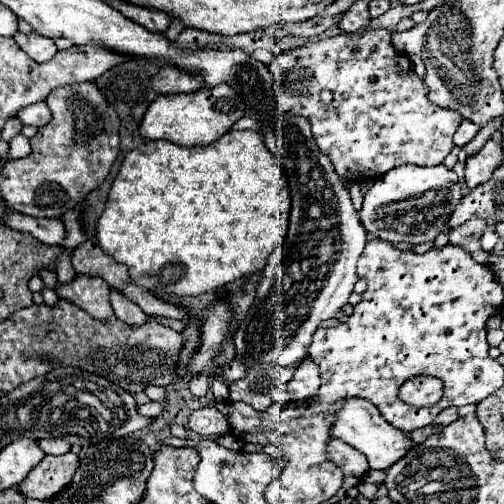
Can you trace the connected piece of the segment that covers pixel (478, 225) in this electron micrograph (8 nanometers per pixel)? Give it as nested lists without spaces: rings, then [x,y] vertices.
[[[470,219],[464,225],[450,229],[448,237],[450,237],[452,245],[468,249],[478,263],[488,263],[488,253],[482,251],[482,245],[480,245],[480,237],[482,237],[484,229],[486,229],[486,221]]]

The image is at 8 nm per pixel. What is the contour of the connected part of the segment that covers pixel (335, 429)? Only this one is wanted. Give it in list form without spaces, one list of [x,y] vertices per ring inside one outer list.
[[[344,399],[336,403],[336,407],[336,423],[330,429],[330,435],[364,453],[370,469],[388,469],[414,447],[414,441],[404,431],[398,431],[390,423],[386,423],[372,403],[364,399]]]

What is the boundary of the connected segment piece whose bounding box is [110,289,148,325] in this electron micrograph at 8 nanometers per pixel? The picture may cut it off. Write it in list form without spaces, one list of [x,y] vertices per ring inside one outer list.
[[[110,289],[110,303],[114,307],[116,317],[122,319],[122,321],[126,321],[128,325],[142,325],[148,319],[144,315],[144,311],[136,303],[132,303],[130,299],[126,299],[120,291]]]

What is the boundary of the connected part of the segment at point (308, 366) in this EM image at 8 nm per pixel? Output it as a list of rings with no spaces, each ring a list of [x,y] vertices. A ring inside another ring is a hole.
[[[302,363],[302,367],[296,369],[292,381],[288,383],[288,393],[292,401],[306,399],[320,387],[320,371],[314,363]]]

